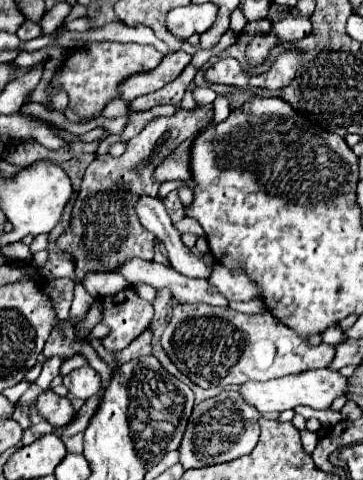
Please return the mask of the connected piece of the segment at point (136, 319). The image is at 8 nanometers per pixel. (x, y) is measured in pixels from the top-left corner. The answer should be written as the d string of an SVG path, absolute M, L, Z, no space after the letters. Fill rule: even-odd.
M126 287L116 295L108 295L102 299L104 303L104 317L102 323L108 325L112 331L102 345L108 351L122 351L134 339L148 329L154 309L148 301L144 301L134 287Z

